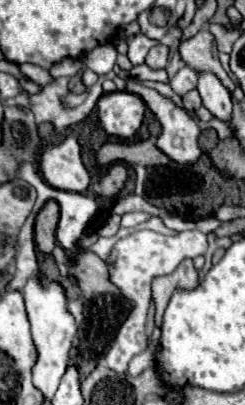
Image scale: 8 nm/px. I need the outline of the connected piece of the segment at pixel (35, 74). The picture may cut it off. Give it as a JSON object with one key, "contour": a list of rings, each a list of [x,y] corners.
{"contour":[[[21,64],[21,72],[23,72],[31,82],[35,82],[35,84],[39,84],[39,86],[47,86],[47,84],[55,82],[55,78],[53,78],[47,70],[43,70],[43,68],[35,66],[35,64]]]}

